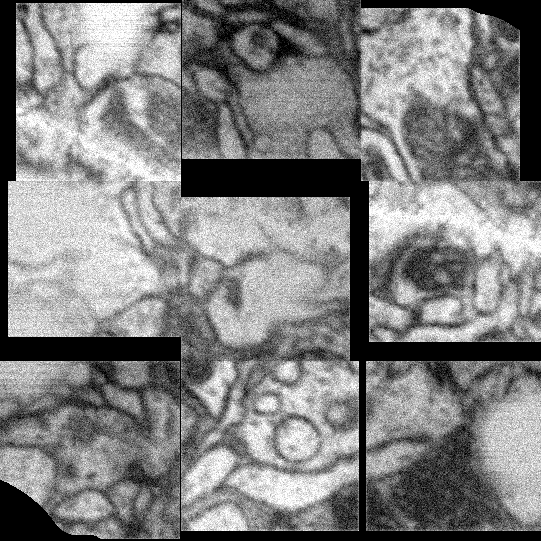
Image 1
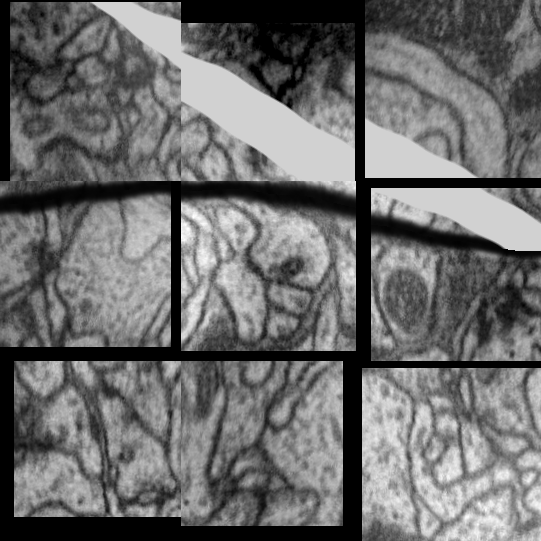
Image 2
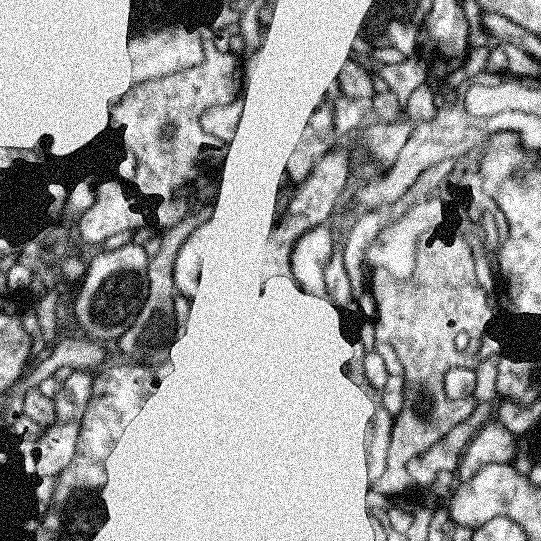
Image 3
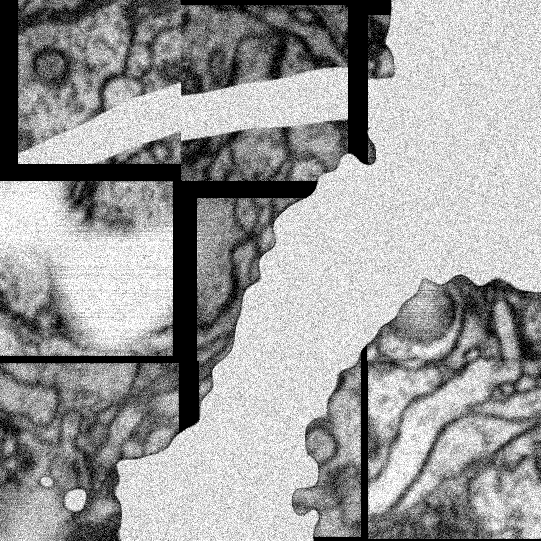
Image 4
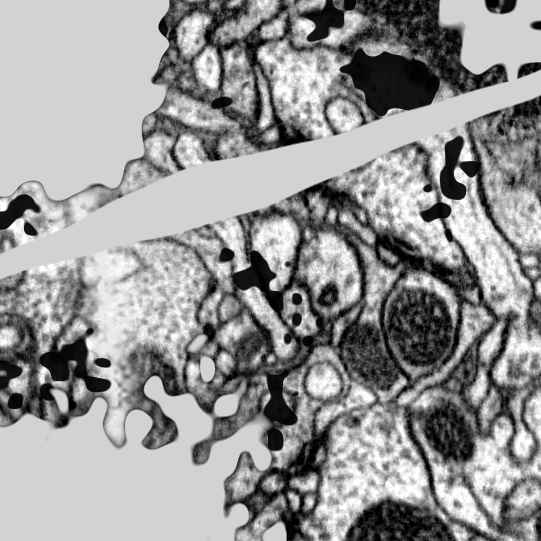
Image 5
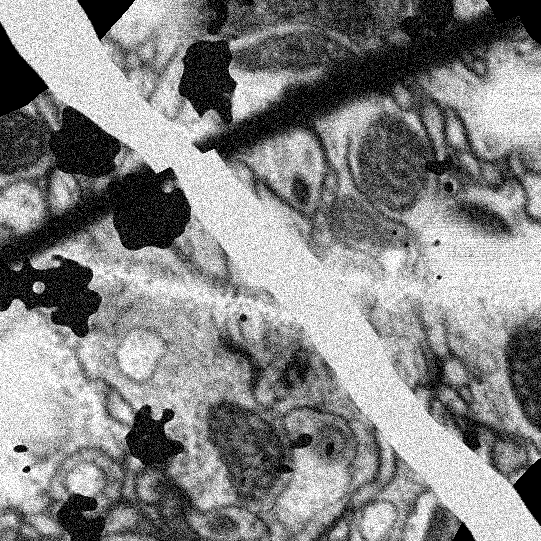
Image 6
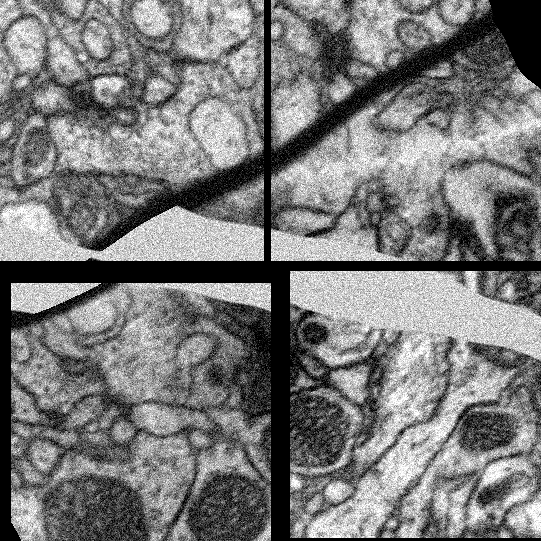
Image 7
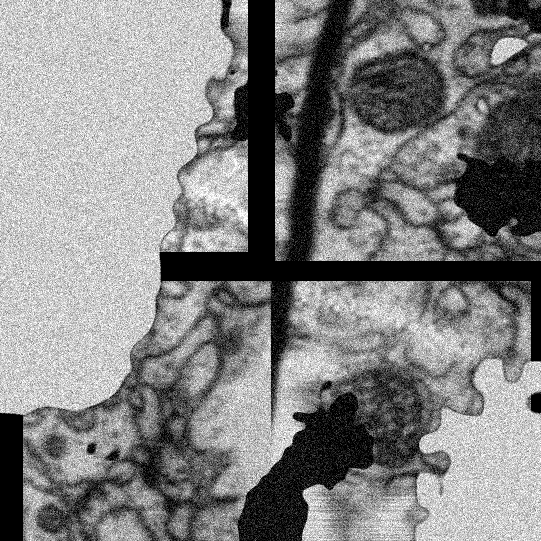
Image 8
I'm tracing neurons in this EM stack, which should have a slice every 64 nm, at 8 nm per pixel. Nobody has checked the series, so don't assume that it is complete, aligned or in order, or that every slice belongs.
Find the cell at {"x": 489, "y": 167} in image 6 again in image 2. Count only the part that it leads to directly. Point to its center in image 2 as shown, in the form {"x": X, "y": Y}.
{"x": 436, "y": 447}

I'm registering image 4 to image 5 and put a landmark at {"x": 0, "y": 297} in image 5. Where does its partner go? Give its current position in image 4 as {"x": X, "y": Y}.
{"x": 32, "y": 110}

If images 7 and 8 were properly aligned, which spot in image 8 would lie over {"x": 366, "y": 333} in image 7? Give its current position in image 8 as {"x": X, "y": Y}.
{"x": 216, "y": 172}

